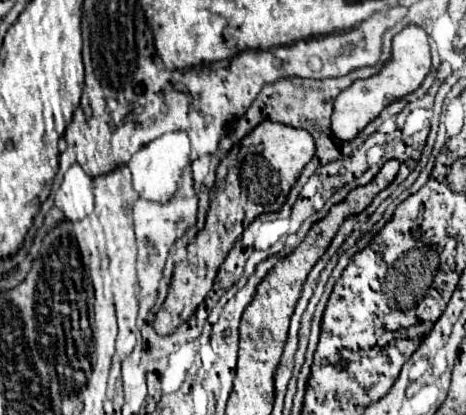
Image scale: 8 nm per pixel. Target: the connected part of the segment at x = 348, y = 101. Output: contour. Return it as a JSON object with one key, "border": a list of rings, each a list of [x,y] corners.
{"border":[[[406,26],[402,32],[398,32],[392,40],[392,60],[380,70],[380,74],[368,78],[368,80],[356,80],[350,88],[340,92],[334,104],[334,114],[332,114],[332,132],[340,140],[354,140],[366,124],[370,124],[374,118],[380,116],[380,112],[390,106],[392,102],[400,100],[402,96],[418,90],[428,76],[432,68],[432,56],[430,56],[430,46],[428,46],[428,36],[424,28],[420,26]]]}

